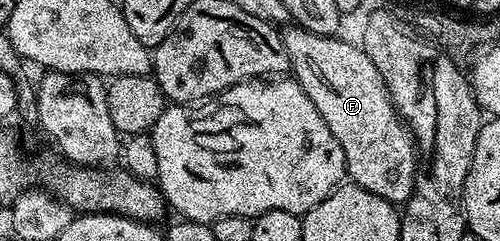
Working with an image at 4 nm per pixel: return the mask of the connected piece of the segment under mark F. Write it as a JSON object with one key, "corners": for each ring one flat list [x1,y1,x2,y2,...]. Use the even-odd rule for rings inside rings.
{"corners":[[298,26,284,27,281,35,285,54,289,54,290,71,294,79,298,80,305,94,309,94,309,102,317,106,317,114,325,118,325,126,329,126,333,138,341,142,341,150,345,150,347,176,350,183,385,198,390,204,402,205,411,197,411,192,415,189,417,145,411,129,404,124,399,117,399,112,393,106,387,86,376,66,363,52,362,47,343,42,336,35,313,34]]}

